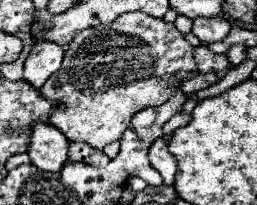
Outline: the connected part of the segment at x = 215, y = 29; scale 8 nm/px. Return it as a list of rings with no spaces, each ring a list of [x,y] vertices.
[[[226,16],[224,18],[196,18],[192,34],[198,36],[202,44],[208,44],[208,42],[224,40],[228,30],[230,30],[230,20]]]

